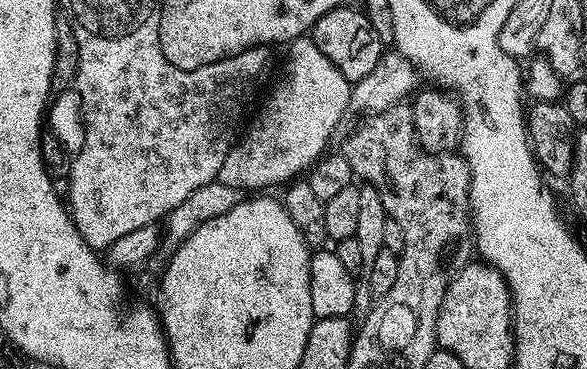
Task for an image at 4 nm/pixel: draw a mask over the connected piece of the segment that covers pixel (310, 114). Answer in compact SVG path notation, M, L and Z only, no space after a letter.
M302 36L288 43L289 59L285 62L285 75L281 83L273 90L273 95L265 102L265 111L261 114L261 127L253 126L249 135L242 137L229 151L223 168L219 168L217 181L228 184L230 188L239 188L243 192L265 192L268 186L279 182L288 183L297 173L308 171L319 158L326 153L325 145L329 137L337 130L337 82L338 75L333 69L331 60L319 52L312 37Z

